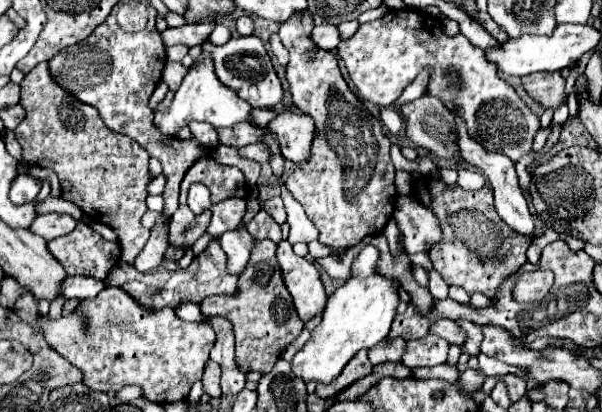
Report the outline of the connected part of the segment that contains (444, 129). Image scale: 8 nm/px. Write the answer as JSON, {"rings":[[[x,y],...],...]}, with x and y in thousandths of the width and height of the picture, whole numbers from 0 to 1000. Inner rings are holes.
{"rings":[[[706,226],[666,255],[663,274],[673,289],[676,333],[693,357],[706,357],[729,381],[759,376],[756,284],[733,240]]]}

